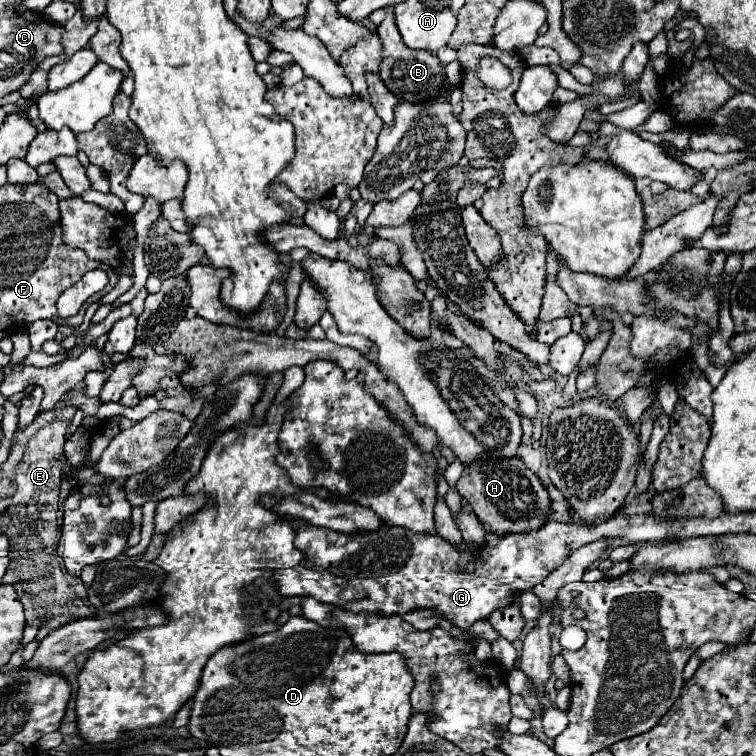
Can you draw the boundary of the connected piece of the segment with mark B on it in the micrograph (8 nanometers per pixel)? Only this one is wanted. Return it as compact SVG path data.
M390 6L386 8L386 18L382 20L382 24L378 26L376 32L378 32L382 46L384 46L382 48L382 64L380 64L380 78L394 92L394 96L398 96L400 100L406 100L406 102L420 102L420 100L428 100L428 98L436 96L436 92L440 92L440 84L444 82L442 62L438 60L436 54L430 54L426 50L406 48L400 32L394 24L394 10Z

